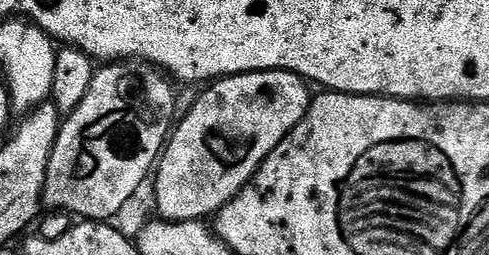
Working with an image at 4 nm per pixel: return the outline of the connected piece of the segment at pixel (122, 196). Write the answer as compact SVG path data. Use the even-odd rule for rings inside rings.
M121 61L119 63L110 63L101 66L97 70L94 81L90 81L90 89L86 93L86 97L82 97L82 101L78 105L78 109L74 109L72 114L63 120L60 132L56 138L54 149L50 153L50 161L46 169L46 181L44 182L44 201L43 206L49 212L64 211L73 217L79 217L84 221L108 221L114 213L118 212L123 204L131 196L133 196L134 189L138 188L142 179L154 171L158 160L166 146L166 140L169 138L170 132L173 130L174 122L174 103L176 91L174 90L174 83L165 72L161 71L159 67L145 63L143 61Z

